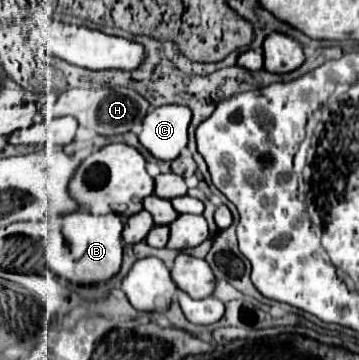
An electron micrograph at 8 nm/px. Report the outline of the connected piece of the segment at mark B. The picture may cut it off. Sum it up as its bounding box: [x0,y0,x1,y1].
[46,213,122,285]

